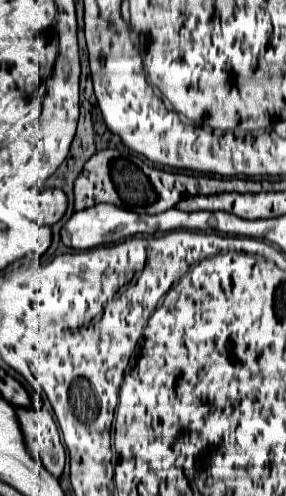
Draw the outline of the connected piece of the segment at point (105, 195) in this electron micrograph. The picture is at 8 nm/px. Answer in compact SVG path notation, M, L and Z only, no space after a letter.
M102 150L86 162L82 174L74 184L74 208L86 210L94 204L106 202L136 214L158 214L168 208L174 208L178 200L184 200L188 196L218 194L228 188L226 182L230 180L194 178L182 172L160 170L160 168L148 166L144 158L140 158L138 154L132 154L130 150Z

